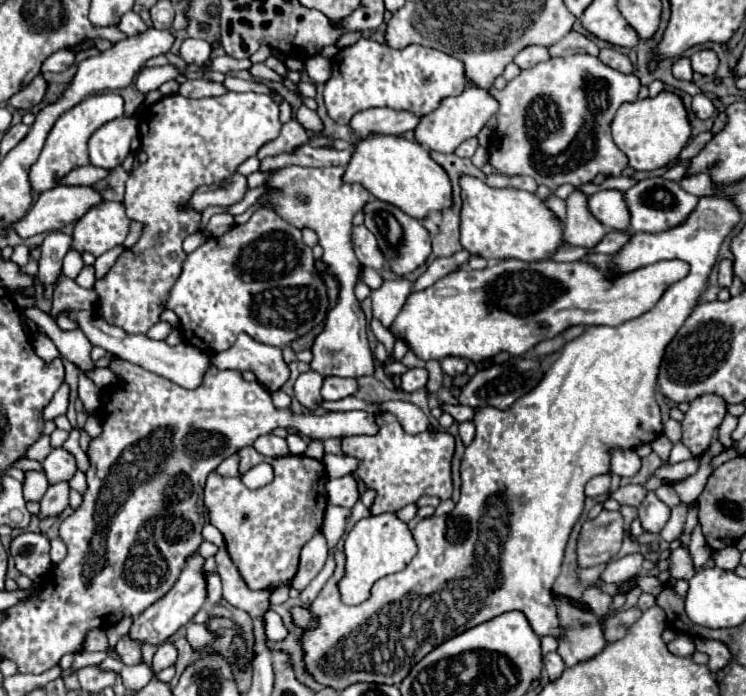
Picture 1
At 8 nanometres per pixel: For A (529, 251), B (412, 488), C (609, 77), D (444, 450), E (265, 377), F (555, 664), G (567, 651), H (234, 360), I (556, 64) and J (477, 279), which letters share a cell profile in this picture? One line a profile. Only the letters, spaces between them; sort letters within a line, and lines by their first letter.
A
B D
C I
E H
F
G
J

